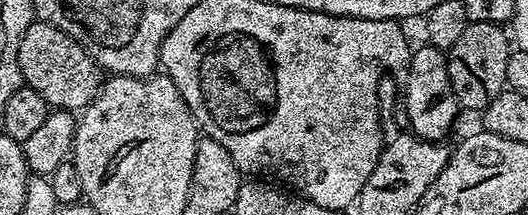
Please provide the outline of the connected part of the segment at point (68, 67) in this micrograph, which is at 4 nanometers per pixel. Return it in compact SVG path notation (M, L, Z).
M42 19L32 20L19 41L18 69L26 88L37 91L55 111L82 111L99 96L105 81L98 63L91 58L87 47L67 36L57 26Z

